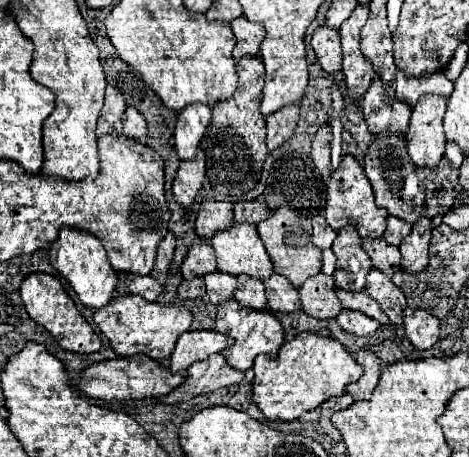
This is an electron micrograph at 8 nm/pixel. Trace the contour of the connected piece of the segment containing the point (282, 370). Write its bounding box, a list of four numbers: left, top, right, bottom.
[252,332,362,420]

